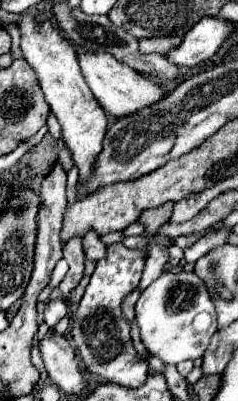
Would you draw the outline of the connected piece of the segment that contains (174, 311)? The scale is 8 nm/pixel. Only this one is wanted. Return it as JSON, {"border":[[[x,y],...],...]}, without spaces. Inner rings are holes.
{"border":[[[163,273],[153,281],[139,297],[135,305],[135,317],[141,329],[141,341],[149,353],[159,357],[163,363],[177,365],[179,361],[195,361],[203,357],[211,335],[217,329],[215,305],[209,291],[195,273]]]}

